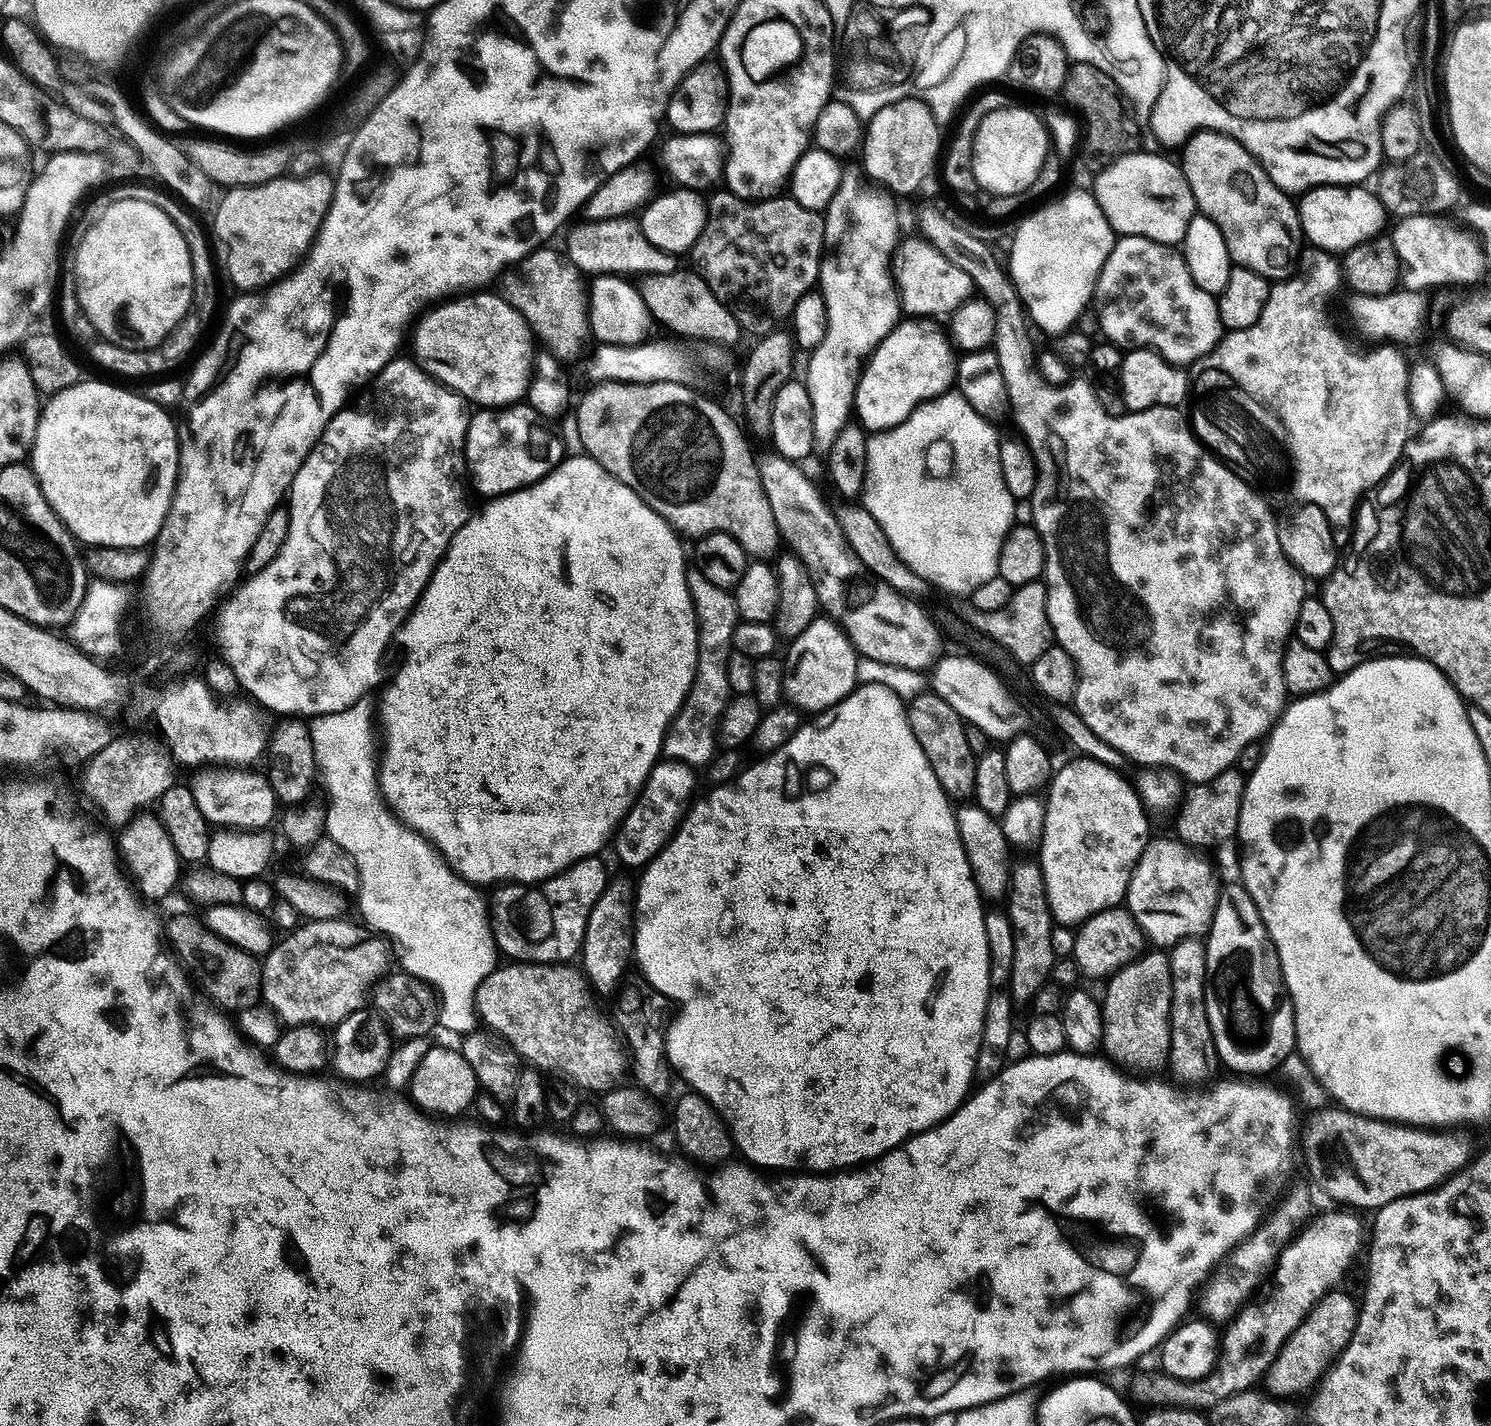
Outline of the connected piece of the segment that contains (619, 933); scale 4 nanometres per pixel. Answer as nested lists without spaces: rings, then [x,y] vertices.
[[[613,879],[605,886],[602,898],[598,898],[598,902],[594,902],[594,910],[590,910],[590,918],[586,922],[584,931],[584,941],[580,943],[578,953],[582,971],[594,993],[611,997],[621,987],[622,981],[625,979],[625,977],[623,978],[624,967],[630,964],[632,956],[633,927],[633,885],[627,884],[624,880]]]

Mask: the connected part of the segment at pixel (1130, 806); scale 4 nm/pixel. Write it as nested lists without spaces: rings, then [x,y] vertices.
[[[1077,755],[1051,773],[1044,800],[1045,826],[1038,845],[1038,863],[1046,882],[1046,898],[1053,921],[1060,926],[1079,926],[1107,908],[1117,907],[1127,897],[1128,883],[1134,866],[1148,845],[1149,813],[1134,787],[1123,772],[1116,772],[1089,756]]]

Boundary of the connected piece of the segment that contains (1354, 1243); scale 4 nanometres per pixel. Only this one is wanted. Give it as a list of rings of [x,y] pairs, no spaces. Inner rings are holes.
[[[1336,1211],[1340,1212],[1313,1215],[1281,1248],[1270,1276],[1276,1285],[1257,1304],[1245,1303],[1227,1325],[1228,1333],[1223,1333],[1216,1369],[1205,1380],[1179,1380],[1163,1374],[1140,1376],[1132,1388],[1133,1394],[1140,1400],[1149,1400],[1152,1406],[1210,1410],[1235,1392],[1255,1389],[1259,1385],[1256,1383],[1265,1379],[1286,1338],[1298,1330],[1308,1311],[1339,1285],[1336,1283],[1347,1274],[1348,1267],[1365,1247],[1366,1224],[1355,1216],[1355,1211]]]

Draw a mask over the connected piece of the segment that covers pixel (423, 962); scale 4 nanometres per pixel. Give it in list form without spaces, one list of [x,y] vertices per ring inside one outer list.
[[[365,698],[358,700],[346,706],[346,710],[338,710],[334,714],[326,714],[325,716],[317,716],[311,721],[308,729],[308,737],[314,742],[314,758],[316,759],[316,767],[318,769],[319,779],[324,779],[324,792],[328,795],[326,799],[326,811],[324,814],[324,831],[327,839],[338,842],[338,846],[342,846],[342,850],[346,850],[346,854],[350,854],[354,858],[354,866],[358,866],[358,874],[360,875],[360,891],[358,899],[360,899],[360,916],[359,919],[373,933],[379,934],[387,938],[398,949],[398,964],[403,971],[409,972],[411,976],[416,976],[420,980],[427,982],[434,991],[440,1001],[440,1016],[471,1016],[475,1017],[476,1004],[475,996],[479,988],[479,984],[498,967],[498,949],[496,939],[492,937],[492,922],[490,919],[490,908],[480,897],[481,889],[477,885],[471,884],[468,880],[464,880],[454,869],[444,860],[444,856],[432,844],[428,843],[420,833],[409,828],[384,800],[383,794],[380,792],[380,773],[378,771],[378,732],[374,727],[374,704],[371,699]]]

